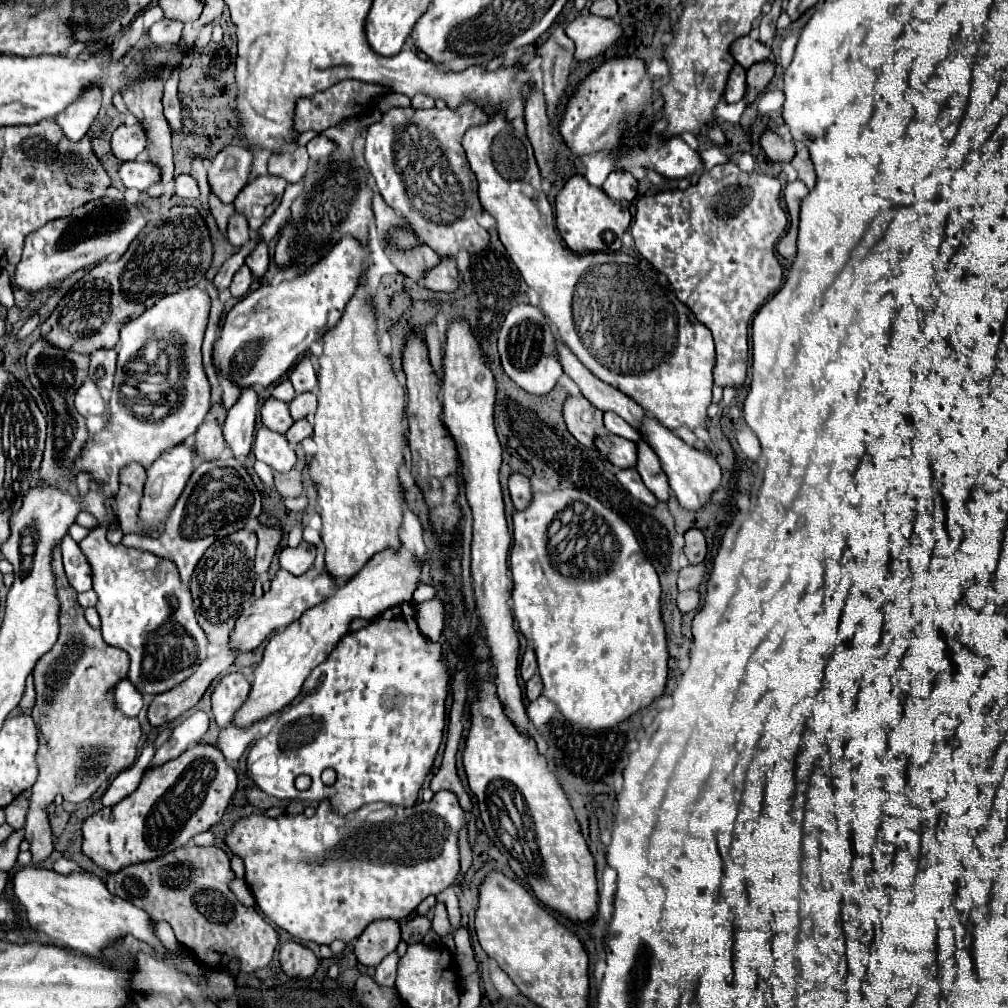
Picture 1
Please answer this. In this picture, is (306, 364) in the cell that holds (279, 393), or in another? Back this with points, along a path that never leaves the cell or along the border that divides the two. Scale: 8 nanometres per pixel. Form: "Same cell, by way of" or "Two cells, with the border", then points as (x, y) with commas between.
Two cells, with the border (289, 379), (292, 382), (292, 385), (294, 386), (295, 392), (297, 394)

